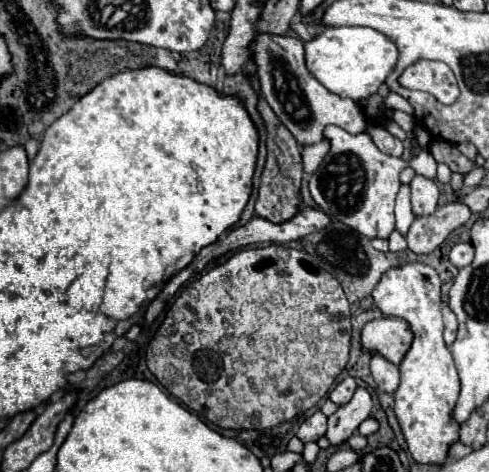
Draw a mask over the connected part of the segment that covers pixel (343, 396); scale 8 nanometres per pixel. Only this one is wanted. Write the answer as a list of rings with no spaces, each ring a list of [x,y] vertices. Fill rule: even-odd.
[[[345,377],[345,379],[329,393],[329,399],[331,399],[333,403],[337,403],[337,405],[349,403],[351,397],[353,397],[353,393],[355,393],[355,389],[357,389],[355,379],[353,379],[353,377]]]

